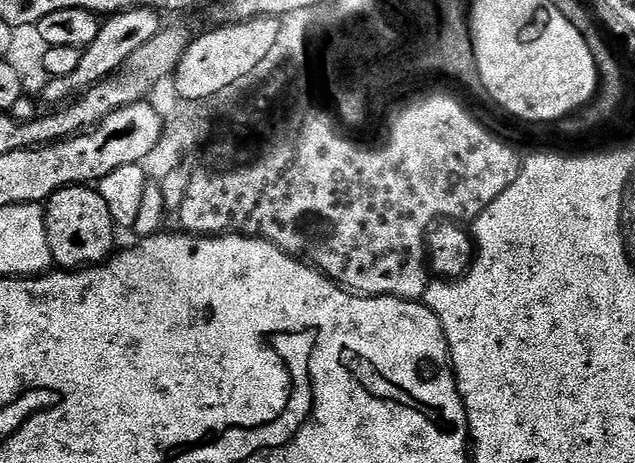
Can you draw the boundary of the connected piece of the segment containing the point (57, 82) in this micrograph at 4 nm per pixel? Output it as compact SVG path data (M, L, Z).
M135 8L120 12L117 16L107 17L101 23L98 38L94 38L94 42L90 42L87 48L81 51L78 70L74 70L74 74L52 78L42 93L42 100L52 104L48 106L63 105L87 92L101 80L106 80L109 76L119 73L134 54L134 50L142 50L142 46L146 46L146 42L150 42L150 38L159 34L162 27L160 20L162 20L161 13L157 12L155 8Z

